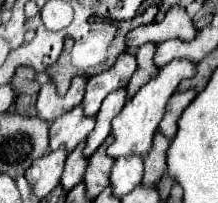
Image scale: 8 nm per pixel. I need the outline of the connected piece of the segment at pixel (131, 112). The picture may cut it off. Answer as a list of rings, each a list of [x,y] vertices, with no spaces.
[[[180,59],[180,61],[172,61],[168,65],[164,65],[156,77],[152,77],[146,85],[140,87],[140,91],[126,101],[124,109],[118,113],[118,117],[112,121],[112,137],[114,143],[108,147],[108,157],[118,159],[118,157],[132,157],[132,155],[146,155],[150,145],[152,145],[152,137],[156,133],[156,127],[164,115],[166,103],[172,97],[172,93],[176,91],[176,87],[180,85],[180,81],[190,79],[196,71],[194,71],[194,63]]]

